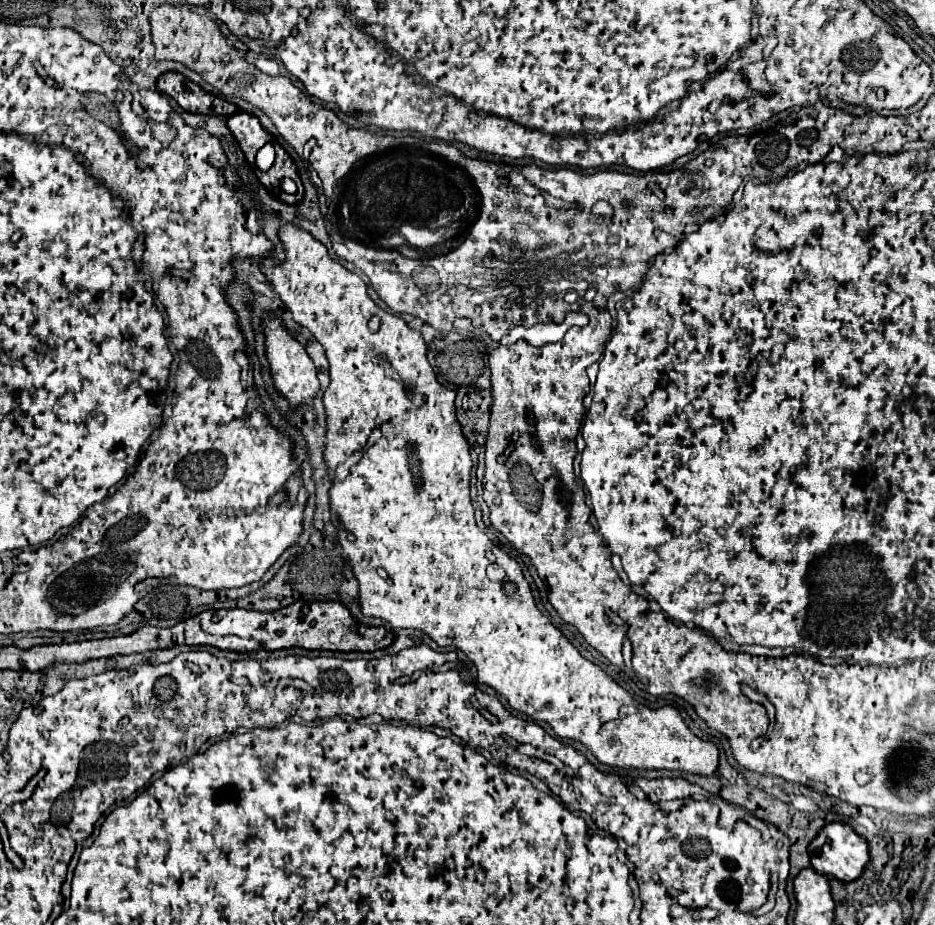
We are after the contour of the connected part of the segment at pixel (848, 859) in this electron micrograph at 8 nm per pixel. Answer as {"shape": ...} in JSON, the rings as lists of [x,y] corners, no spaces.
{"shape":[[[842,822],[826,824],[816,834],[816,838],[810,842],[808,854],[810,854],[810,864],[812,864],[814,870],[818,870],[818,872],[822,872],[826,876],[834,876],[840,882],[856,880],[864,872],[864,868],[866,868],[866,864],[870,860],[866,840],[862,836],[858,836],[848,824],[842,824]]]}

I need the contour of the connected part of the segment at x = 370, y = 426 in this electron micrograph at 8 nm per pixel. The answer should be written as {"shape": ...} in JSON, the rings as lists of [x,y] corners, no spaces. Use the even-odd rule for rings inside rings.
{"shape":[[[286,224],[286,226],[278,232],[278,236],[280,236],[280,240],[282,240],[284,246],[286,246],[286,262],[282,262],[282,264],[278,264],[278,266],[274,266],[274,268],[262,268],[262,272],[264,272],[264,276],[274,284],[274,288],[276,288],[276,292],[280,294],[282,302],[286,304],[286,308],[294,314],[294,320],[296,320],[300,326],[308,328],[308,330],[314,334],[314,338],[322,344],[324,352],[326,352],[326,358],[328,358],[328,362],[330,362],[330,386],[328,386],[328,390],[324,392],[324,406],[326,406],[326,414],[328,414],[328,440],[326,440],[324,458],[326,458],[330,476],[334,478],[336,468],[338,468],[340,464],[344,464],[354,452],[362,452],[362,458],[360,458],[360,462],[358,462],[356,466],[352,466],[352,472],[350,472],[344,480],[334,480],[334,484],[332,484],[332,488],[330,488],[330,512],[332,512],[332,522],[334,522],[336,528],[338,528],[340,544],[342,544],[344,552],[348,554],[348,560],[350,560],[352,570],[354,570],[354,574],[356,574],[356,580],[358,580],[358,584],[360,584],[360,604],[362,604],[362,612],[364,612],[366,616],[378,616],[378,618],[382,618],[382,620],[386,620],[386,622],[390,622],[394,628],[412,628],[412,630],[420,630],[420,632],[428,634],[428,636],[430,636],[438,646],[442,646],[442,648],[446,648],[446,646],[460,648],[460,650],[476,664],[476,668],[478,668],[478,680],[480,680],[482,684],[492,686],[498,694],[502,694],[502,696],[510,702],[510,706],[512,706],[514,710],[528,714],[528,716],[530,716],[532,720],[536,720],[536,722],[548,722],[548,724],[552,726],[552,730],[554,730],[560,738],[570,738],[570,740],[582,742],[582,744],[584,744],[586,748],[590,748],[592,754],[594,754],[602,764],[606,764],[606,766],[624,768],[624,770],[642,770],[642,768],[646,768],[646,770],[660,770],[660,768],[664,768],[664,770],[694,772],[694,774],[704,774],[704,776],[714,774],[714,772],[716,772],[716,766],[718,766],[718,748],[716,748],[712,742],[704,742],[704,740],[696,738],[696,736],[690,732],[690,728],[686,726],[686,722],[682,720],[682,716],[678,714],[678,710],[672,708],[672,706],[664,706],[664,708],[660,708],[660,710],[650,710],[650,708],[646,708],[646,706],[638,706],[638,712],[632,712],[632,714],[624,716],[624,718],[620,720],[620,724],[618,724],[614,730],[608,730],[608,732],[602,730],[602,726],[604,726],[606,722],[616,720],[616,716],[618,716],[618,712],[620,712],[622,706],[632,706],[632,704],[636,704],[636,702],[634,702],[632,696],[630,696],[624,688],[620,688],[604,670],[600,670],[598,666],[594,666],[592,662],[588,662],[586,658],[582,658],[580,652],[570,644],[570,640],[564,638],[564,636],[550,624],[550,620],[536,608],[532,590],[530,590],[528,582],[524,580],[524,574],[522,574],[522,568],[518,566],[518,562],[511,558],[503,549],[499,547],[494,548],[494,544],[490,542],[490,538],[476,526],[474,506],[472,506],[470,498],[472,460],[468,442],[466,442],[462,428],[456,418],[456,407],[454,403],[456,393],[454,393],[454,390],[442,386],[442,384],[436,380],[436,374],[434,374],[432,366],[430,366],[428,360],[426,360],[426,344],[424,344],[424,340],[422,340],[422,334],[420,334],[418,330],[408,328],[406,322],[404,322],[400,316],[392,316],[392,314],[384,312],[382,308],[378,308],[378,306],[370,300],[370,296],[368,296],[368,292],[366,292],[366,284],[362,282],[362,278],[360,278],[358,274],[354,274],[354,272],[348,272],[340,262],[332,260],[332,258],[328,256],[328,250],[326,250],[320,242],[316,242],[306,230],[300,230],[300,228],[292,226],[292,224]],[[372,316],[380,316],[380,318],[382,318],[380,330],[378,330],[376,334],[372,334],[372,332],[368,330],[368,320],[370,320]],[[378,354],[386,354],[386,356],[388,356],[388,360],[392,362],[392,366],[394,366],[396,372],[398,372],[398,378],[396,378],[396,380],[390,380],[390,378],[384,376],[384,370],[382,370],[382,366],[380,366],[378,360],[376,360]],[[406,380],[416,380],[416,390],[414,390],[414,394],[408,394],[408,390],[406,390]],[[374,430],[380,430],[380,432],[382,432],[382,438],[376,442],[376,446],[366,448],[366,442],[368,442],[368,438],[370,438],[370,434],[372,434]],[[492,548],[494,548],[493,553],[496,557],[496,564],[502,567],[505,572],[508,572],[508,576],[505,578],[506,582],[512,582],[512,584],[516,586],[516,592],[514,592],[514,594],[506,594],[506,592],[504,592],[504,586],[502,586],[500,582],[492,582],[492,580],[488,580],[488,576],[486,576],[486,566],[490,564],[486,552],[492,550]]]}

